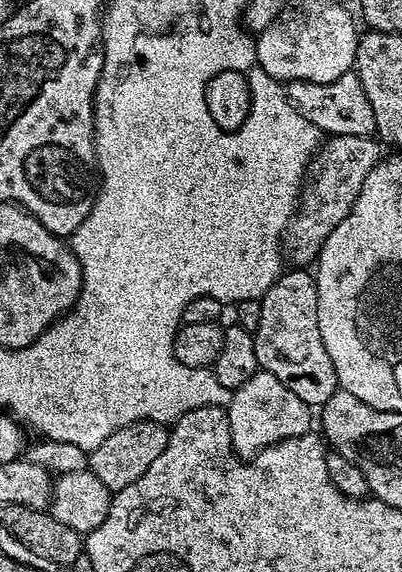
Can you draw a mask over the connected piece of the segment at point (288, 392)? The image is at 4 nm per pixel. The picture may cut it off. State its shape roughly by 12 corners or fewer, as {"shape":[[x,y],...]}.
{"shape":[[260,369],[233,392],[229,446],[249,461],[311,430],[311,407]]}

